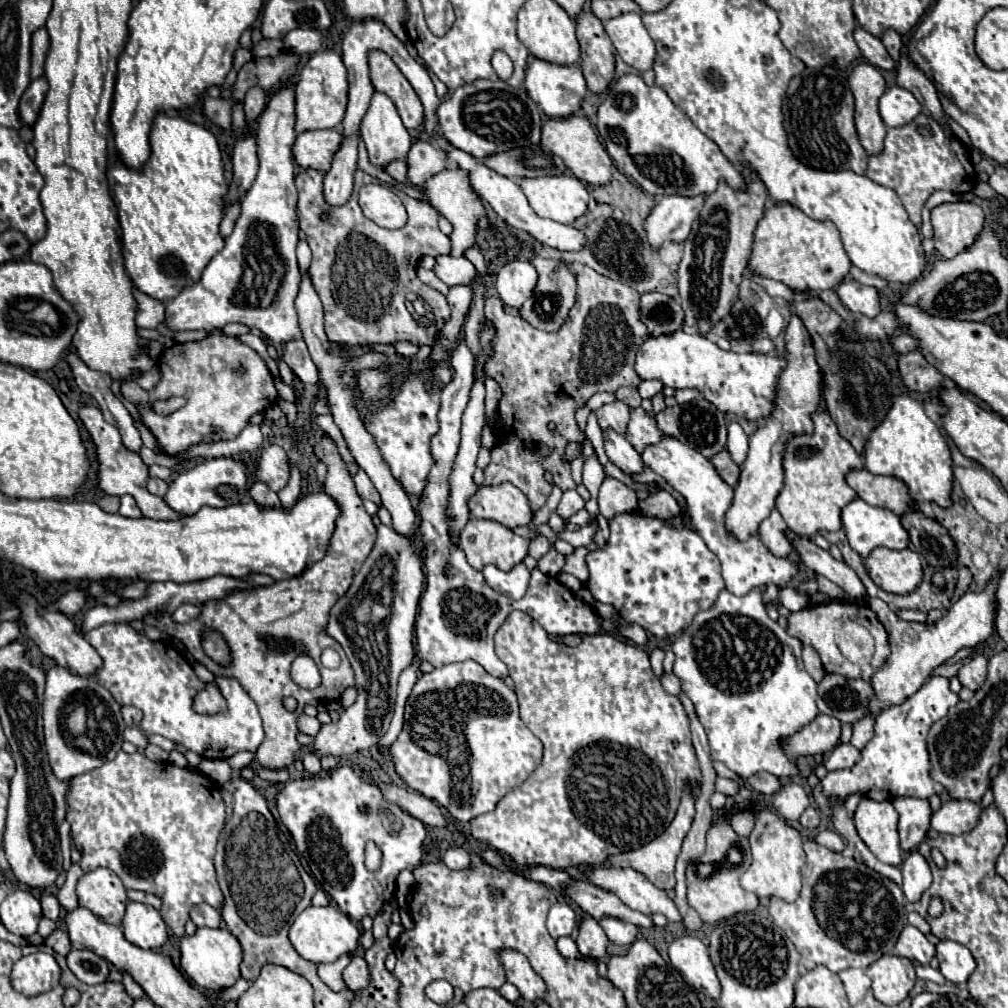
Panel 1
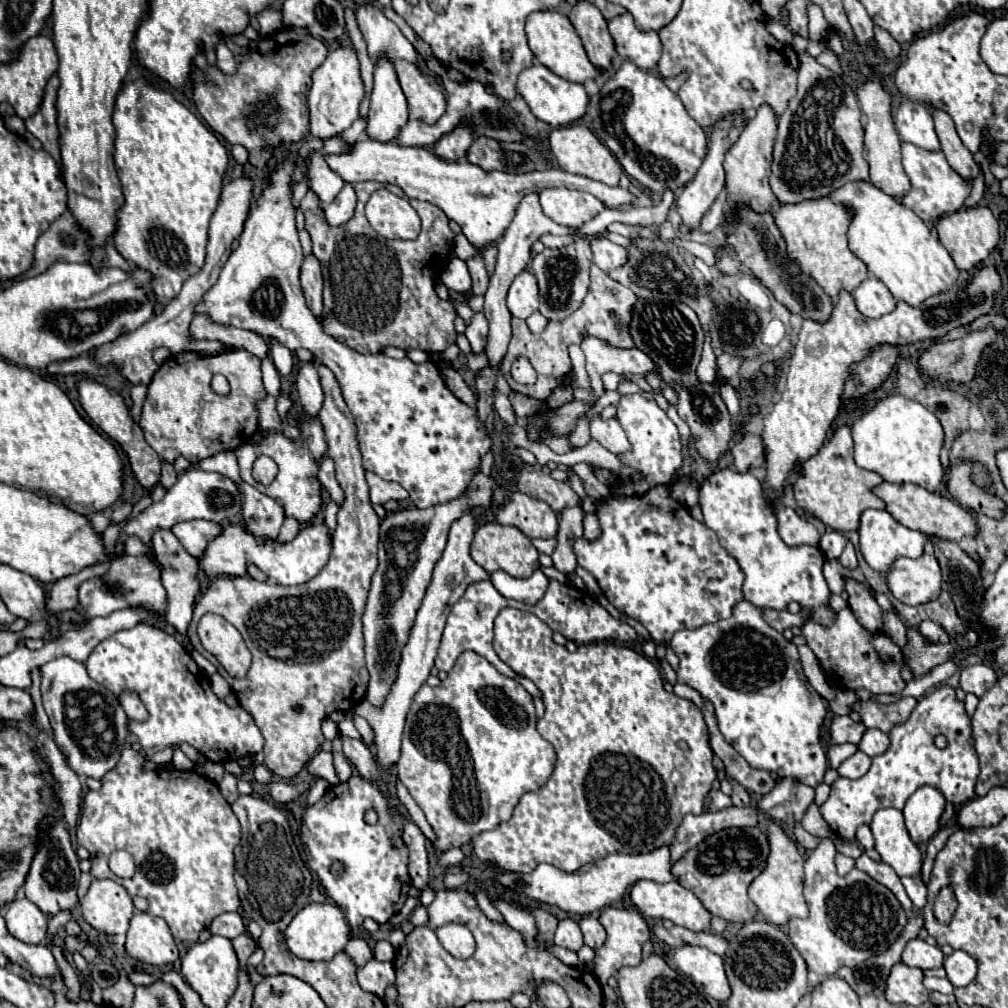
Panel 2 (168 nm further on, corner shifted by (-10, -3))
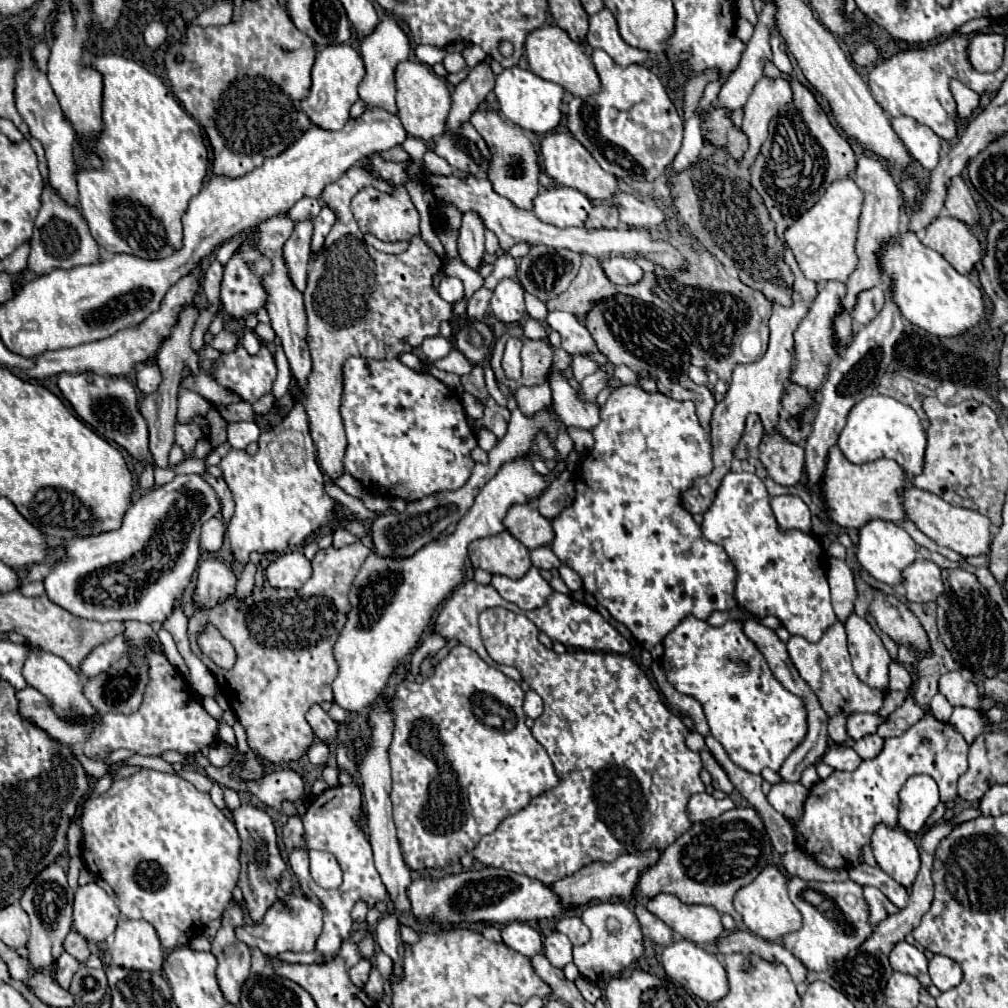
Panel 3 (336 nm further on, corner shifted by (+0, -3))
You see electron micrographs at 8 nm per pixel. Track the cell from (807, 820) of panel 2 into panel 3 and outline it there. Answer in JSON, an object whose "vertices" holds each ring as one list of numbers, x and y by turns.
{"vertices":[[777,783,769,791,767,799,789,821,799,821,799,813,803,813,803,801,807,799,807,789,801,783]]}

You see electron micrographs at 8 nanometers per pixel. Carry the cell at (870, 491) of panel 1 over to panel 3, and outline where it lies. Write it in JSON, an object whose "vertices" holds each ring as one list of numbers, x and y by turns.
{"vertices":[[903,487,901,497,903,497,905,517,911,519,915,523,915,527,919,531,923,531,929,539,933,539,937,545,949,547,949,549,961,553,963,557,981,555,981,553,989,551,989,545,991,545,991,533,989,533,991,521,985,515,981,515,981,513,977,513,973,509,953,507,947,501,943,501,939,495,917,489,917,487]]}

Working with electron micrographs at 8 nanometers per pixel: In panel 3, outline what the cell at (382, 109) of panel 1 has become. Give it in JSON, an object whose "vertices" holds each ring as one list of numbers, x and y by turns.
{"vertices":[[387,15,379,25,377,29,367,35,361,43,361,59,365,63,365,79,361,81,359,85,359,99,365,103,367,109,371,107,381,107,385,111,389,111,391,115,397,115,397,103,395,103,395,79,393,79,393,73,395,73,395,67,399,61,405,61,409,57,409,39,407,35,403,33,403,29,397,25,397,21]]}

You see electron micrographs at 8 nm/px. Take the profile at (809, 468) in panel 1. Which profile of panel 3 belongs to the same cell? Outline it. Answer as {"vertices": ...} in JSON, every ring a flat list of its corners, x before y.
{"vertices":[[833,445,829,449,829,457,827,457,827,465,821,481,823,509,833,523,847,529,859,529,873,517,899,525,905,517,901,509,901,497,899,497,899,489,903,487,903,481,905,481,905,475,895,461,877,459,873,463,853,465,843,457,841,449]]}

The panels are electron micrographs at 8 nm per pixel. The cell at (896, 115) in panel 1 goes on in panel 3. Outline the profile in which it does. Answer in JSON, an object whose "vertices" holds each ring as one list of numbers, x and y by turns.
{"vertices":[[893,117,891,127,899,135,899,139,905,143,909,153,925,167,925,169,935,169,939,161,939,151,941,151,941,137,931,133,927,125,919,125,919,121,911,117]]}

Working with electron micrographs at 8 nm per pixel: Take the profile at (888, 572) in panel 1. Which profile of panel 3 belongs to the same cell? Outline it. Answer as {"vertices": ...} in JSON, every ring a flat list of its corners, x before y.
{"vertices":[[919,557,907,569,903,569,903,587,907,601,915,603,935,601,937,595,943,591,941,569,933,561]]}

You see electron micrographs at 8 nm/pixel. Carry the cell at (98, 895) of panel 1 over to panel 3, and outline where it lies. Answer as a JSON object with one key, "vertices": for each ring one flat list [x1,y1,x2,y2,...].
{"vertices":[[87,883,75,891,73,927,91,943,101,943,115,933,119,907,115,899,97,883]]}

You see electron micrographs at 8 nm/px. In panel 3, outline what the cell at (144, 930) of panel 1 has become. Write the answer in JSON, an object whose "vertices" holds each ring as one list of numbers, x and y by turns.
{"vertices":[[121,921,109,953,115,965,135,971,157,971,163,963,161,943,149,921]]}

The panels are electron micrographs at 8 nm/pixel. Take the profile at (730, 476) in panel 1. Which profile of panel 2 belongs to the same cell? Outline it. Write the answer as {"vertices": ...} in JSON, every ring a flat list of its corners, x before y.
{"vertices":[[745,433,745,437,731,447,731,455,735,459,733,467,739,473,761,469,765,465,765,445,761,435]]}

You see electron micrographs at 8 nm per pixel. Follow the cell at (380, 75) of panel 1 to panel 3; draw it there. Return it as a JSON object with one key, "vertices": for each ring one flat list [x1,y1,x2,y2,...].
{"vertices":[[403,61,395,69,395,83,397,83,397,107,399,119,405,131,421,141,433,141,445,133,445,119,451,107,451,93,447,89,445,79,437,77,433,69,419,61]]}

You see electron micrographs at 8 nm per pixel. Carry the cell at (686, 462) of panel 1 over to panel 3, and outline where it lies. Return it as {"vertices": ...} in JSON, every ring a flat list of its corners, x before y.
{"vertices":[[727,473,723,477,715,501,703,515,701,525,703,537,707,541,713,541,721,545,729,559,733,561,737,569,737,587,735,587,735,599,741,607,745,607,753,615,775,615,781,625,791,635,801,635,807,641,815,643,821,639,827,627,831,627,837,621,837,615,831,609,829,599,829,585,827,585,827,553,823,551,819,539,811,533,803,533,799,529,791,531,779,531,777,521,773,517,769,495,763,485,763,481,753,473]]}

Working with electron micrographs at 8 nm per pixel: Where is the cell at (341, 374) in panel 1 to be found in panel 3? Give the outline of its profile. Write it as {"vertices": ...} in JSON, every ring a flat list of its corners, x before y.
{"vertices":[[301,221,295,225,293,235,283,245,283,259,289,277,299,291,305,291,305,283,307,283,307,267,311,259,311,235,313,235,311,221]]}

